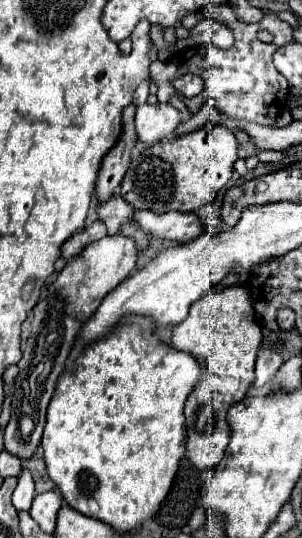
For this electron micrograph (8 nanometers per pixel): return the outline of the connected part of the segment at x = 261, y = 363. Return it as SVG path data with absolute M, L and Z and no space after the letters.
M260 349L258 359L256 359L256 381L254 381L254 387L266 385L274 377L274 373L280 369L282 363L284 363L284 359L280 357L278 351Z

